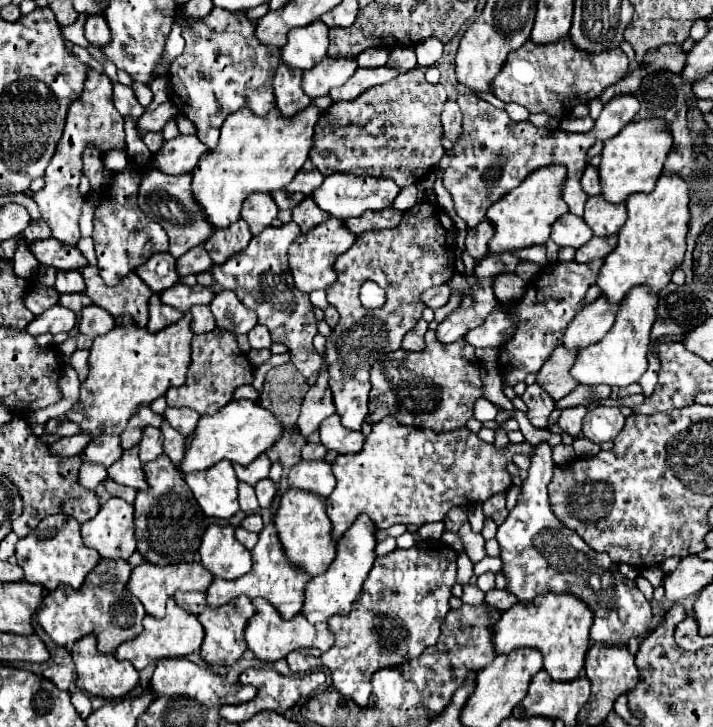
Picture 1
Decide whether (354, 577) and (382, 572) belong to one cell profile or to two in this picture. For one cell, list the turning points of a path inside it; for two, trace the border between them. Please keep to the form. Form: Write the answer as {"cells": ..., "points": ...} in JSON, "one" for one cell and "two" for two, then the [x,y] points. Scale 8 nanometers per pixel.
{"cells":"two","points":[[327,622],[332,616],[350,613],[354,600],[360,595],[364,582],[368,578],[368,574],[372,570],[377,557]]}

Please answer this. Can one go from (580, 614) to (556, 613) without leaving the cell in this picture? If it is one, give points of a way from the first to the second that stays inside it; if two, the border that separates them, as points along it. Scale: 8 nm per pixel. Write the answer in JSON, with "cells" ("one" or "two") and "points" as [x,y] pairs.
{"cells":"one","points":[[567,607]]}

